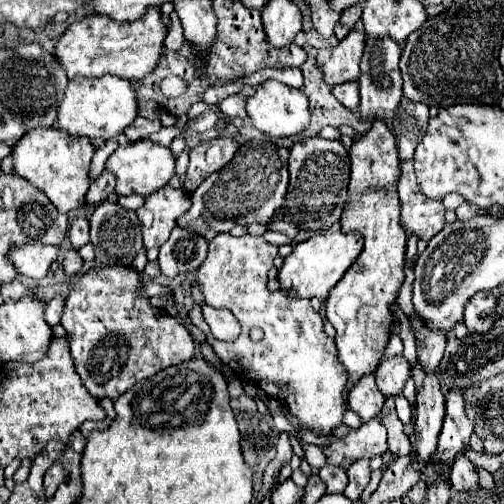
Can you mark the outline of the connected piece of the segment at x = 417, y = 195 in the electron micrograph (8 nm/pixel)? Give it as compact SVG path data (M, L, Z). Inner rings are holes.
M413 158L401 162L397 194L401 200L401 222L407 234L413 232L423 240L431 240L445 226L445 206L443 202L429 200L421 194L419 184L415 180Z

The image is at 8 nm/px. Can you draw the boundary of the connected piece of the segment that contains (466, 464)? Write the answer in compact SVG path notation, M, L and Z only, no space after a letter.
M459 454L453 460L453 466L451 466L451 484L453 484L453 488L457 488L457 490L471 490L471 488L479 486L477 480L479 478L477 478L473 462L467 460L463 454Z

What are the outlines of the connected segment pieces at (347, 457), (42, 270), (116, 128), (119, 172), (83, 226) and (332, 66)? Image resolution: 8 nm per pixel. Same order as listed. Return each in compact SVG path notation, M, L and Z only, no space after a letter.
M379 416L371 418L365 422L359 430L349 432L345 438L329 436L329 446L321 448L323 454L327 456L327 464L345 464L345 462L355 462L359 458L373 458L377 454L387 452L387 432L383 426L379 426Z
M39 244L21 246L19 250L11 252L17 270L33 280L45 278L57 256L59 256L59 246L39 246Z
M101 76L101 78L75 78L69 82L65 90L65 98L57 108L55 126L67 134L69 140L79 138L103 138L109 140L115 134L123 132L137 118L135 92L131 90L129 80L117 76Z
M139 140L131 146L127 146L127 148L117 148L109 156L109 160L105 164L105 170L111 172L117 178L115 196L129 196L129 194L149 196L149 194L157 192L159 188L167 186L167 182L175 174L175 156L165 146L151 144L149 140Z
M75 218L71 222L69 240L71 240L75 250L79 250L81 246L85 246L89 242L89 222L87 222L87 218Z
M351 30L347 38L343 38L335 48L331 58L323 64L323 80L329 86L351 82L359 78L359 62L363 54L365 34L359 30Z

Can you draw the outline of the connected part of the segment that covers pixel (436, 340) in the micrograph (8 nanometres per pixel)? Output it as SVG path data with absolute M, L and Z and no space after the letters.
M417 314L411 316L411 326L417 336L417 360L423 368L423 372L429 376L435 372L435 368L439 366L439 362L443 358L447 336L427 330L427 326L423 326L421 318L417 318Z

